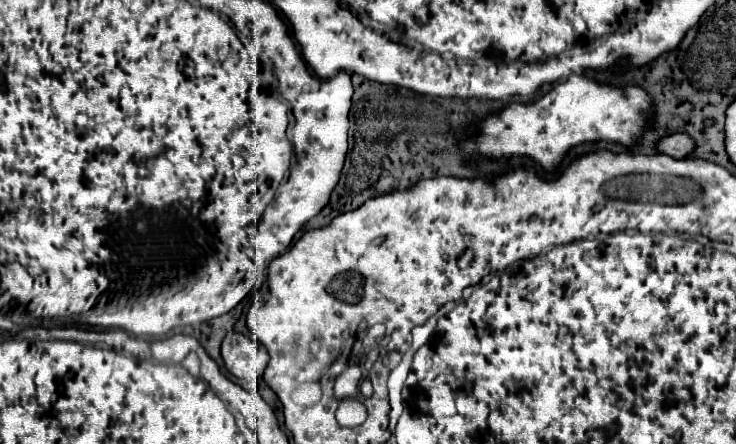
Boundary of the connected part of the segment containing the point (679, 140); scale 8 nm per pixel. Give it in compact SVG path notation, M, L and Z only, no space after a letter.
M676 133L676 135L662 137L656 143L656 149L658 149L658 153L670 155L674 159L682 159L694 151L694 141L686 133Z

